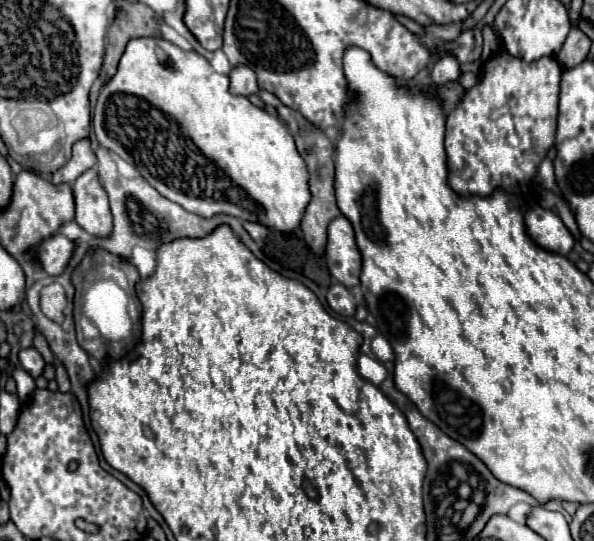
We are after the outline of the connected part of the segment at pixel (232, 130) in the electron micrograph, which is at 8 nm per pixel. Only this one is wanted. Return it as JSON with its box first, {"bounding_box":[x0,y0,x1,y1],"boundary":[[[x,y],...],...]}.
{"bounding_box":[92,36,310,232],"boundary":[[[152,36],[132,38],[126,44],[116,74],[100,90],[92,128],[102,146],[132,164],[164,198],[204,218],[224,212],[280,232],[292,232],[298,228],[306,202],[310,202],[306,164],[286,126],[276,116],[250,104],[246,96],[230,94],[228,76],[212,70],[204,56],[184,52],[168,40]]]}

